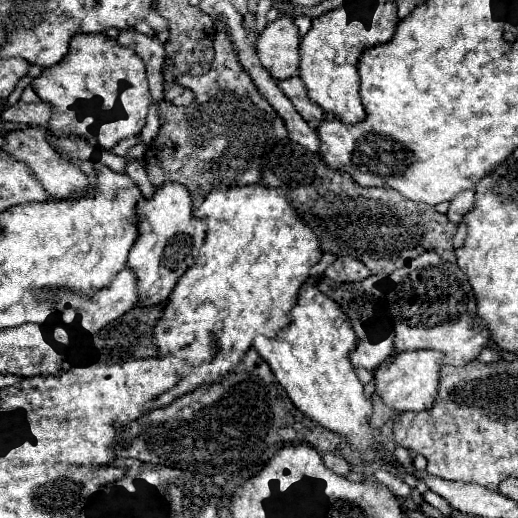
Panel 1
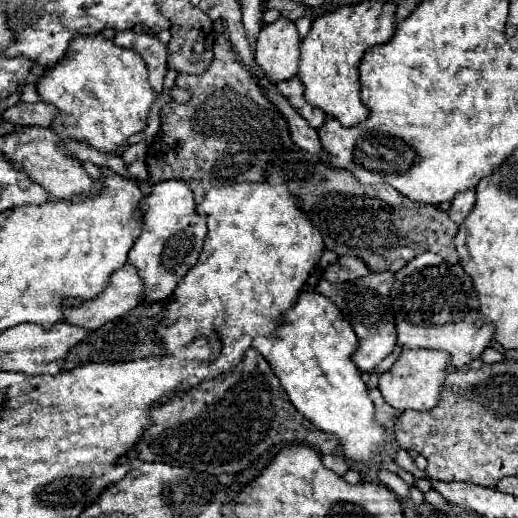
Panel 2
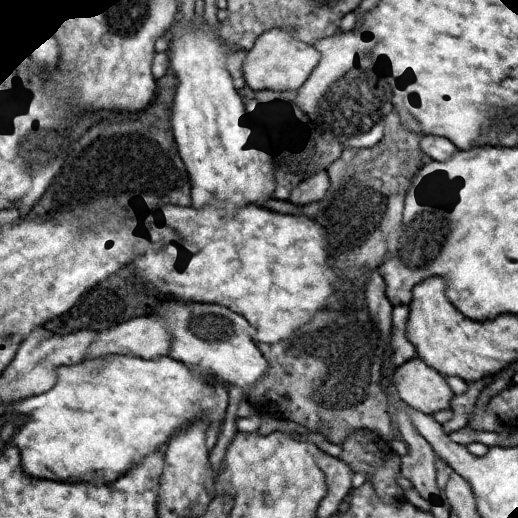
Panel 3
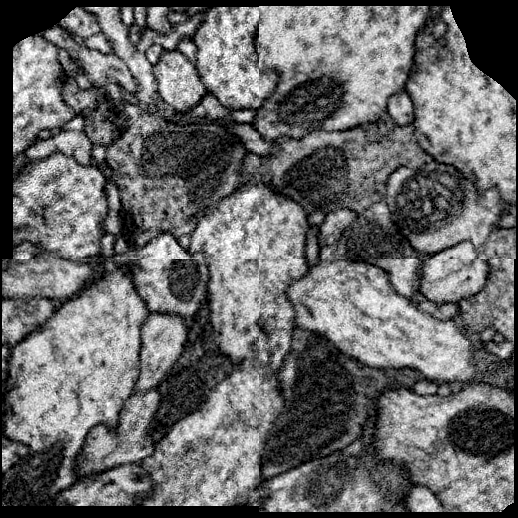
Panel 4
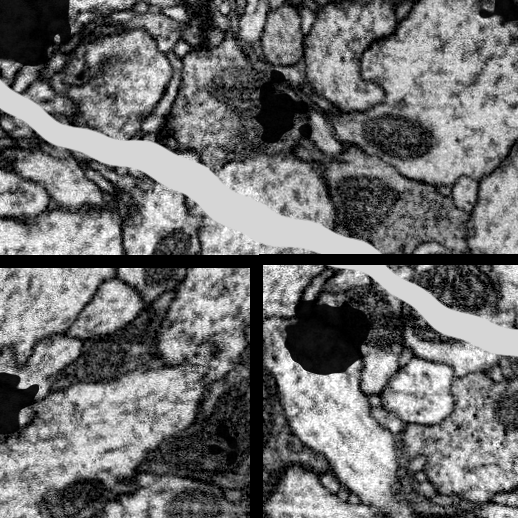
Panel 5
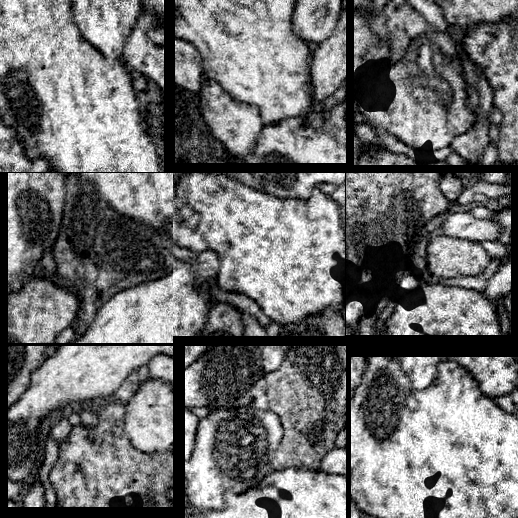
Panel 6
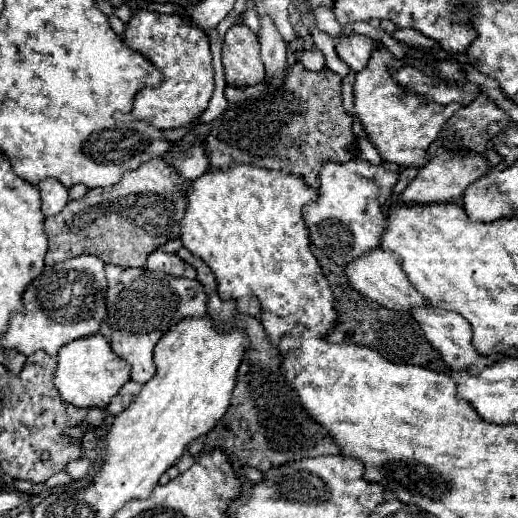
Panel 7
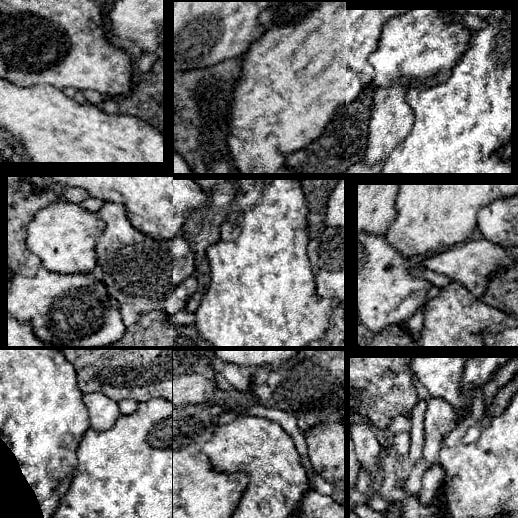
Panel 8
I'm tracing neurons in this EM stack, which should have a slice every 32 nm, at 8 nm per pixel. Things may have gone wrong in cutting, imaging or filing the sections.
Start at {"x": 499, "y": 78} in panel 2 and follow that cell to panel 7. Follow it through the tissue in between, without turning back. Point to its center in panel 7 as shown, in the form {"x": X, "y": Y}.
{"x": 44, "y": 81}

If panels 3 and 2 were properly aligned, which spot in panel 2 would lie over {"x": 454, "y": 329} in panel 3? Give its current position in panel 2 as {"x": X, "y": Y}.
{"x": 342, "y": 68}

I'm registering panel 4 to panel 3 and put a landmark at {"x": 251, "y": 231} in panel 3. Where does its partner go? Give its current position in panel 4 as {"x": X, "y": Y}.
{"x": 280, "y": 264}

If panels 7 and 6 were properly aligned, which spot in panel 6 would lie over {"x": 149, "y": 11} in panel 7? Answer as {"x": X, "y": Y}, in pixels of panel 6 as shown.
{"x": 516, "y": 370}

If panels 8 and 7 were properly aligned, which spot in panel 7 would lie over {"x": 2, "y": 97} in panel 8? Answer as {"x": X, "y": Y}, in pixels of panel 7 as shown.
{"x": 102, "y": 502}

